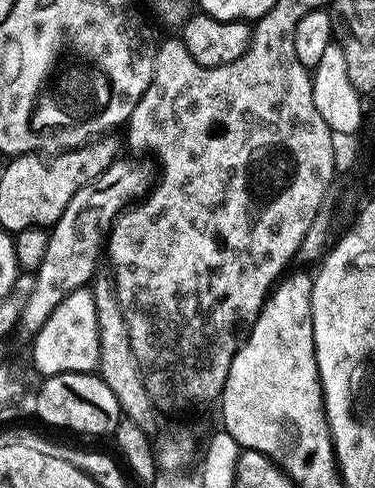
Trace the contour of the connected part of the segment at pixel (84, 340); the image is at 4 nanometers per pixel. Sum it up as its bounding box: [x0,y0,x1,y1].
[31,288,99,377]

